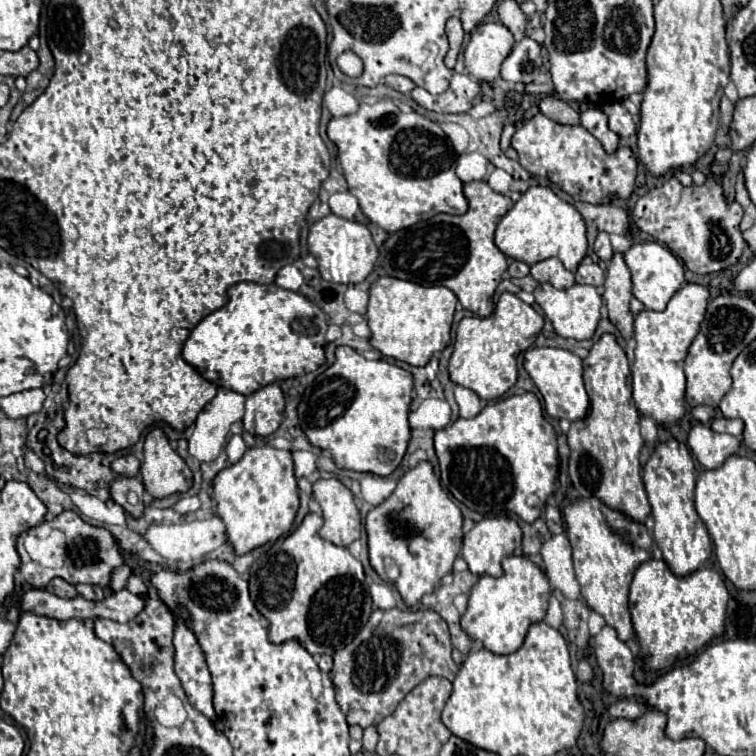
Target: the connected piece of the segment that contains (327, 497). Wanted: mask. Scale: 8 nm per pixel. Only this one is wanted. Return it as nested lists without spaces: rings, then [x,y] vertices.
[[[318,480],[314,484],[314,498],[324,512],[324,526],[320,530],[324,540],[336,546],[350,546],[360,538],[360,510],[354,504],[352,492],[340,480]]]

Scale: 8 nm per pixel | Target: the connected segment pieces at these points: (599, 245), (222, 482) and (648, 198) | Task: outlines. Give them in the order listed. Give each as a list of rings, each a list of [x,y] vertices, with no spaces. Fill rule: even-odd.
[[[600,232],[596,242],[594,242],[594,252],[598,254],[598,258],[602,262],[610,262],[614,252],[612,252],[612,246],[610,246],[610,240],[608,240],[608,234],[606,232]]]
[[[254,446],[248,448],[246,454],[240,458],[240,462],[226,466],[222,472],[214,478],[214,498],[218,502],[216,512],[226,524],[228,542],[234,546],[236,554],[246,554],[266,542],[274,542],[280,536],[288,534],[294,522],[294,516],[298,512],[298,486],[294,478],[294,460],[290,450],[278,450],[272,446]]]
[[[708,174],[702,186],[682,186],[678,178],[670,176],[662,186],[638,198],[632,220],[642,232],[674,250],[690,272],[702,276],[734,266],[746,248],[740,232],[742,206],[738,202],[728,202],[724,188],[714,174]]]

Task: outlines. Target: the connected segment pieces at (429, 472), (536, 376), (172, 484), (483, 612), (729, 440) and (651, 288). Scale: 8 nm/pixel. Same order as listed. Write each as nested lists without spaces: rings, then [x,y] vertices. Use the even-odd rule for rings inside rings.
[[[420,462],[408,470],[392,496],[368,512],[366,532],[372,568],[380,578],[396,586],[408,606],[416,606],[424,594],[440,584],[444,574],[452,572],[452,562],[462,550],[464,536],[462,512],[442,490],[430,462]]]
[[[528,348],[524,354],[524,368],[544,398],[544,410],[552,418],[566,418],[570,422],[582,420],[588,414],[590,400],[582,382],[582,358],[564,348]]]
[[[154,428],[144,442],[144,462],[140,466],[146,492],[154,498],[184,494],[192,486],[192,472],[186,462],[170,448],[164,432]]]
[[[508,556],[506,560],[502,560],[502,568],[502,578],[480,576],[480,580],[472,588],[468,610],[462,616],[462,628],[468,632],[468,636],[482,640],[482,644],[494,654],[516,652],[526,638],[528,626],[544,620],[552,596],[548,576],[530,558]]]
[[[694,424],[688,434],[688,446],[706,470],[714,470],[720,468],[728,456],[738,452],[740,440],[730,434],[718,434],[710,426]]]
[[[640,242],[630,246],[628,252],[624,252],[626,266],[632,274],[632,294],[648,308],[648,310],[664,310],[672,294],[682,286],[684,282],[684,268],[676,260],[676,256],[658,242]]]

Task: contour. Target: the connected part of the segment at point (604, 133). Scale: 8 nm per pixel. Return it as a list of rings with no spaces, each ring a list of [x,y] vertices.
[[[590,108],[590,110],[582,112],[582,114],[580,114],[580,124],[582,124],[592,136],[596,136],[596,138],[602,142],[602,146],[606,148],[606,152],[614,152],[614,150],[618,148],[620,138],[618,138],[618,134],[614,134],[614,132],[608,128],[608,116],[606,116],[602,110]]]

